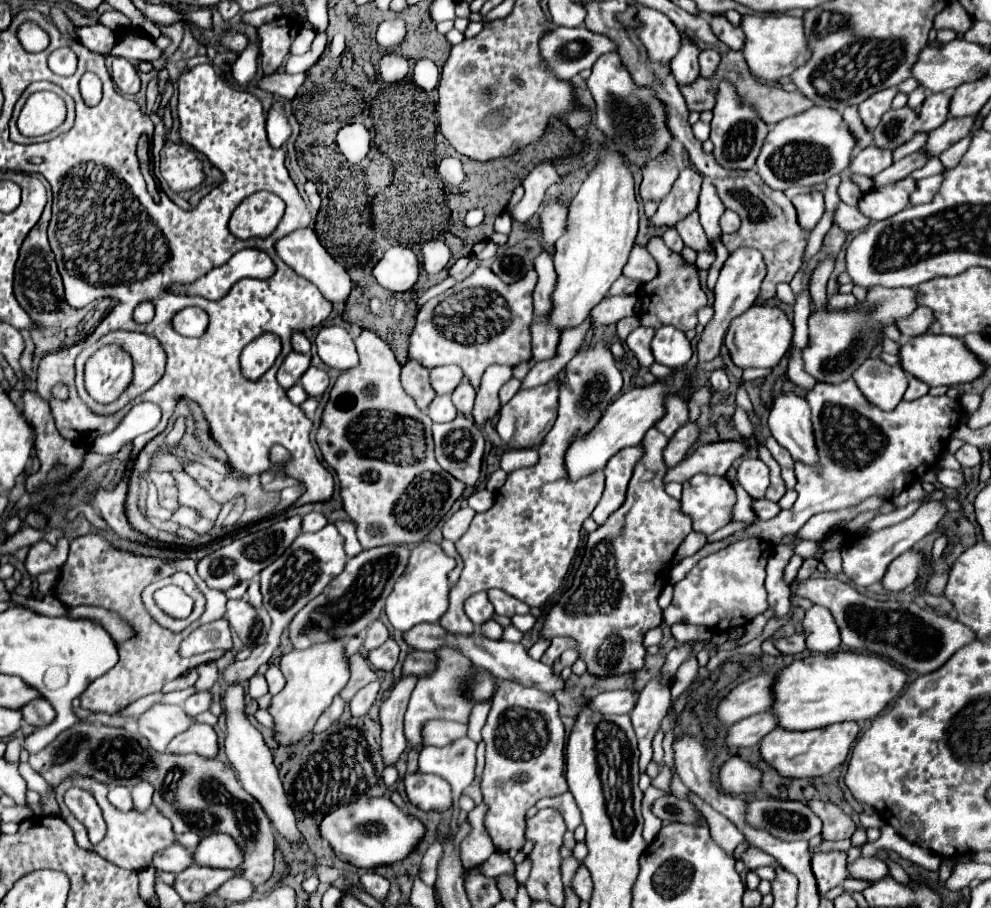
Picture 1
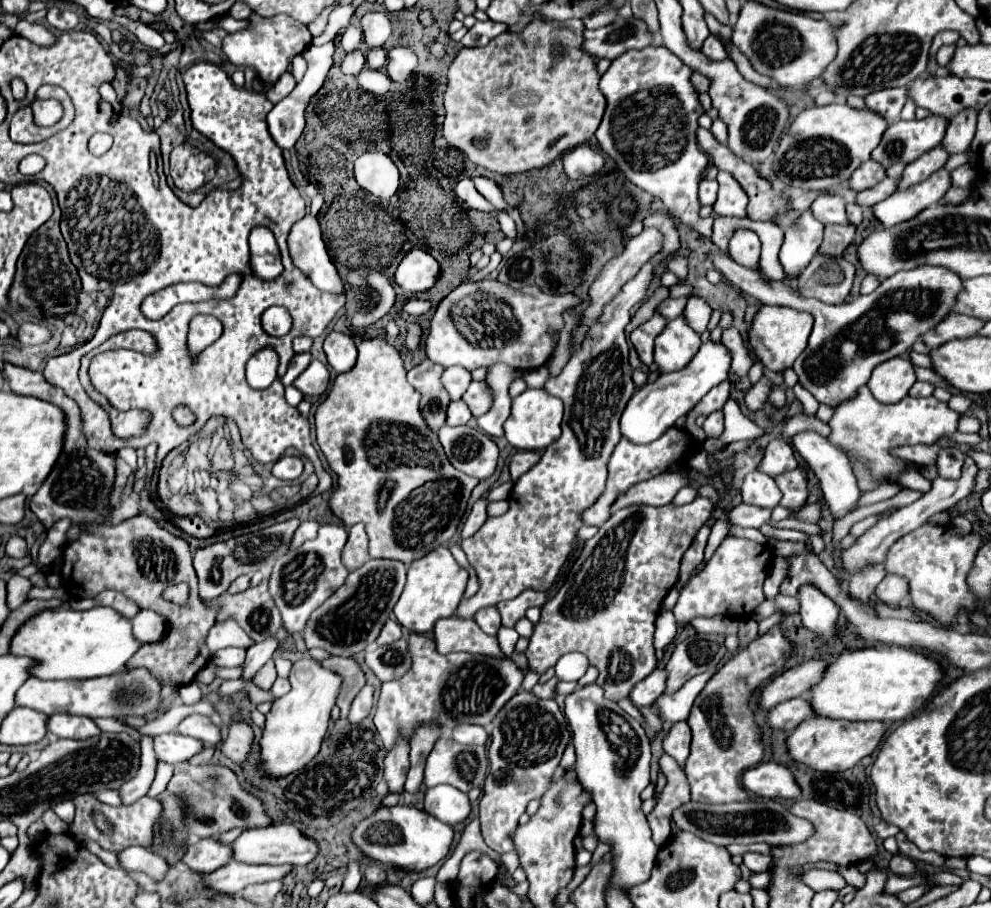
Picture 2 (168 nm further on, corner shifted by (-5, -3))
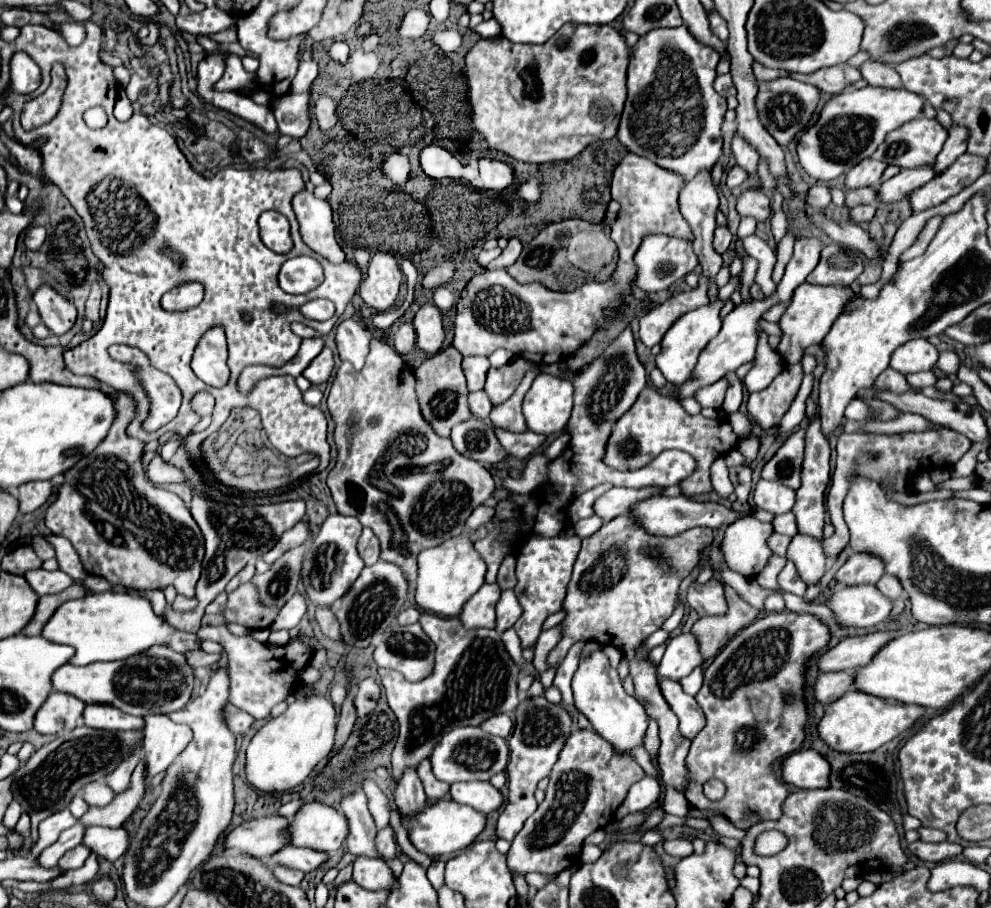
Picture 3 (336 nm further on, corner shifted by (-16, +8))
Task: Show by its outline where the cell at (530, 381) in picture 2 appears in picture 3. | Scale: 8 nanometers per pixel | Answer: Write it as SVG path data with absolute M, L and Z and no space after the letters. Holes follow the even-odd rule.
M540 372L522 402L528 430L544 436L562 432L572 412L572 392L568 382Z

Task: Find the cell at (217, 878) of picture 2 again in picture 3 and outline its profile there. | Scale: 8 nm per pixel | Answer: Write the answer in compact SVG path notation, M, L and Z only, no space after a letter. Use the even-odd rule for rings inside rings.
M284 846L276 854L272 854L264 864L266 864L266 868L284 866L284 868L296 868L302 872L310 872L310 870L318 868L322 862L326 862L326 858L328 856L324 852L316 852L310 848Z

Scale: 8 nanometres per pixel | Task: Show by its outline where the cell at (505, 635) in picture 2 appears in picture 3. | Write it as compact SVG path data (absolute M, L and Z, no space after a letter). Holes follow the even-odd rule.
M514 628L502 632L502 642L504 642L506 650L514 656L516 664L522 664L522 644L520 644L520 638L518 638L518 634L516 634Z

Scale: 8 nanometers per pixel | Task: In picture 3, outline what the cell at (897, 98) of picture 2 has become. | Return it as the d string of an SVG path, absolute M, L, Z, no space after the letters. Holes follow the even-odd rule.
M864 62L860 66L862 78L868 82L868 86L876 88L900 88L900 76L896 74L894 68L888 68L886 64L876 64L876 62Z

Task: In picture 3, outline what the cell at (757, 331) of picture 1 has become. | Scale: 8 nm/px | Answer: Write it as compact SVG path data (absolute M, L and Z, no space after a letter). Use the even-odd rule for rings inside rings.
M808 282L800 284L794 290L792 302L788 304L786 312L782 314L782 318L778 320L778 326L782 330L780 336L780 344L776 348L776 352L784 358L786 364L794 364L800 362L804 352L814 346L820 344L820 340L824 338L824 332L828 332L828 328L832 326L832 320L836 320L836 316L840 314L840 308L844 308L844 302L852 300L852 292L850 288L836 288L836 286L812 286Z

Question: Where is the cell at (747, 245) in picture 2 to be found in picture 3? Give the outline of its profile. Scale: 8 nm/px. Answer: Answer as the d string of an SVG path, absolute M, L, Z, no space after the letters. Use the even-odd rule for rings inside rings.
M744 190L738 198L736 210L740 218L752 216L756 222L764 222L770 216L770 198L758 190Z

